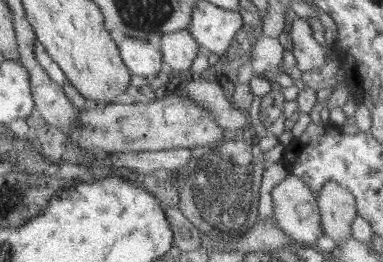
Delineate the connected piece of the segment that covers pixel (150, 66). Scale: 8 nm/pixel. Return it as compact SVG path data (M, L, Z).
M123 38L117 43L117 47L123 64L131 69L133 75L155 77L161 71L163 54L147 40Z

